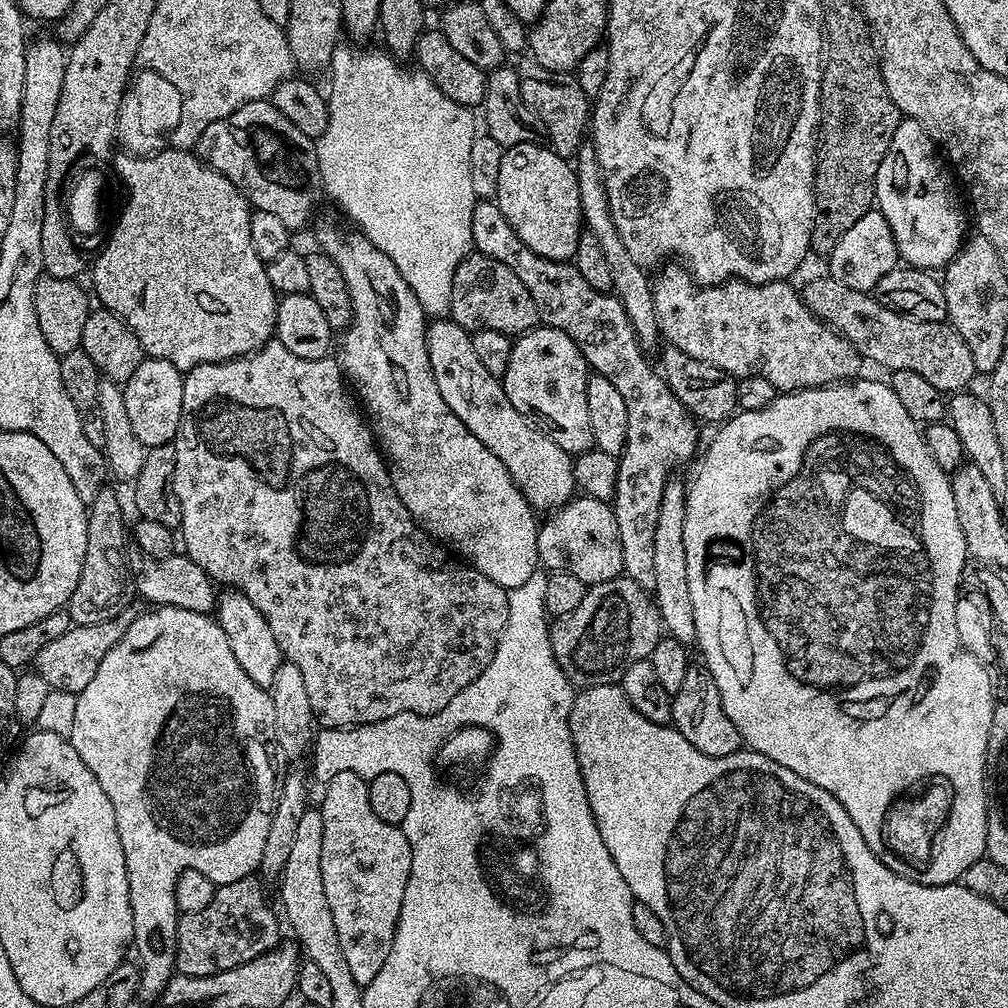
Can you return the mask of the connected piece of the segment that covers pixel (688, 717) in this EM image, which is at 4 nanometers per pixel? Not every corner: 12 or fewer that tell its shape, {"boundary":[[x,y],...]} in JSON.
{"boundary":[[703,663],[672,698],[671,727],[702,754],[741,751]]}

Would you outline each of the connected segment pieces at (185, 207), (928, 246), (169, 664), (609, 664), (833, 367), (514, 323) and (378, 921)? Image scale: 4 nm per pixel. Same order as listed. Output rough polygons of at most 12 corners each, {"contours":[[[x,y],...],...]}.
{"contours":[[[195,151],[120,154],[96,296],[178,369],[273,339],[253,209]],[[917,120],[878,166],[874,204],[905,265],[964,247],[964,208]],[[141,611],[70,737],[114,806],[141,997],[174,886],[262,862],[269,689],[211,615]],[[621,574],[551,621],[554,658],[577,689],[649,659],[653,597]],[[665,263],[671,347],[780,394],[861,375],[788,280],[701,286]],[[469,254],[454,270],[450,319],[515,338],[537,327],[514,270]],[[365,777],[318,801],[322,886],[354,982],[394,946],[412,851]]]}

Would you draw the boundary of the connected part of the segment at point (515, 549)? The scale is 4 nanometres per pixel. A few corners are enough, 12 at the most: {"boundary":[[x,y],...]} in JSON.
{"boundary":[[324,228],[352,321],[338,363],[433,540],[506,590],[537,513],[442,402],[414,290]]}

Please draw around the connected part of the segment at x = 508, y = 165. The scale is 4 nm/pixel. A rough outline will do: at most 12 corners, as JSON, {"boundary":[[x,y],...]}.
{"boundary":[[505,148],[494,199],[542,258],[571,261],[584,222],[575,167]]}

